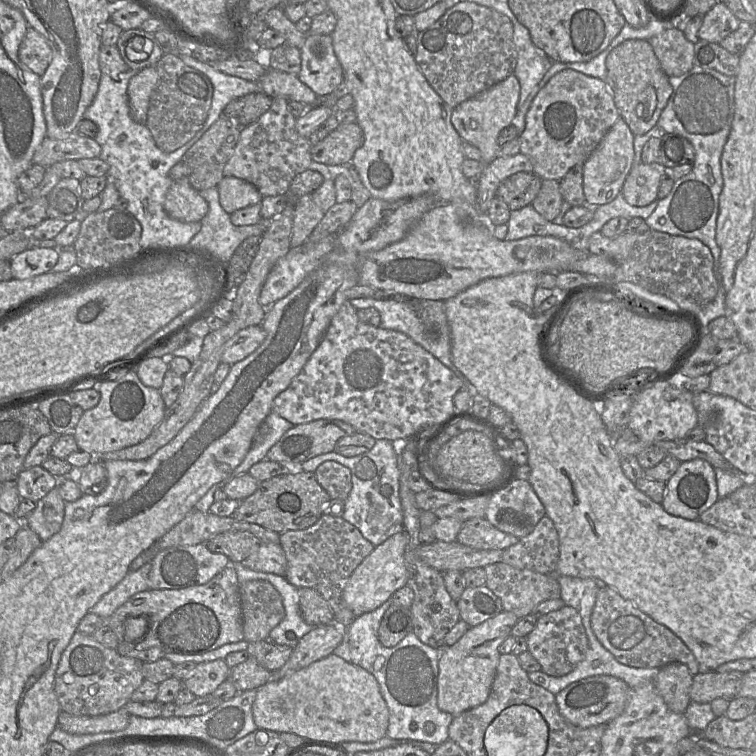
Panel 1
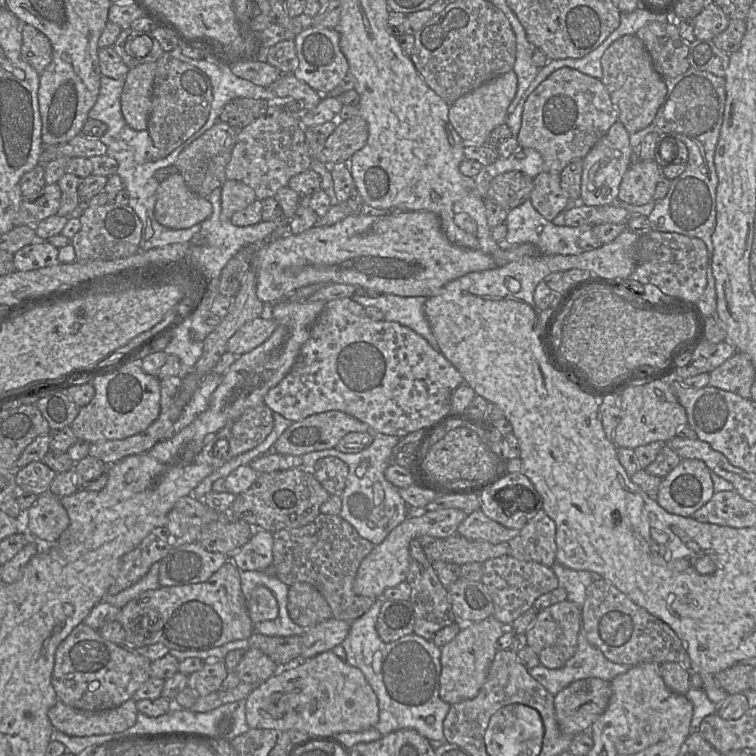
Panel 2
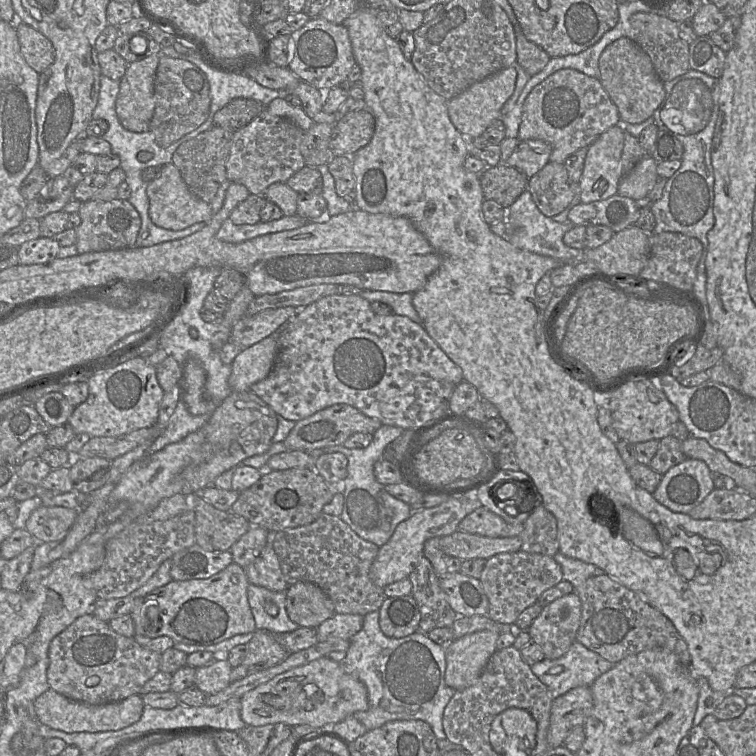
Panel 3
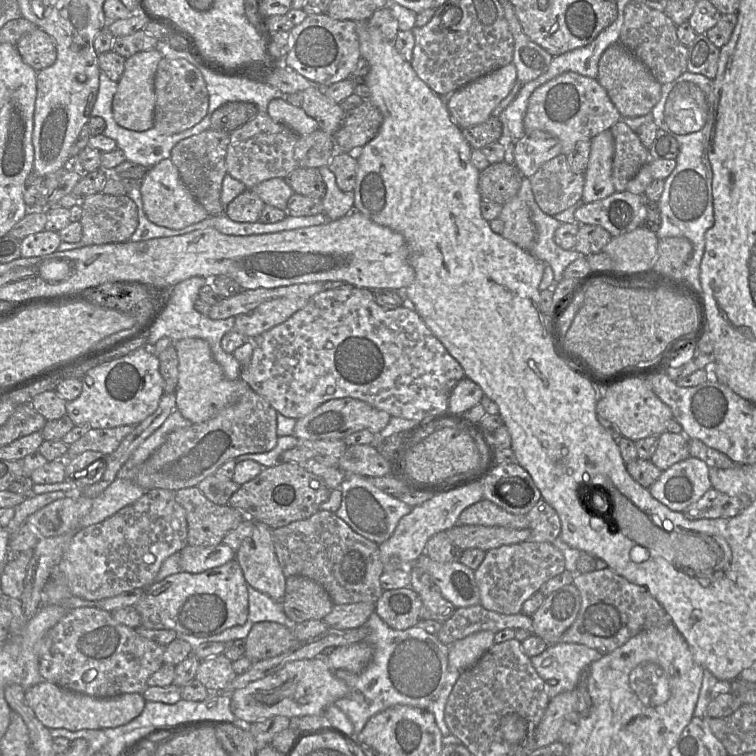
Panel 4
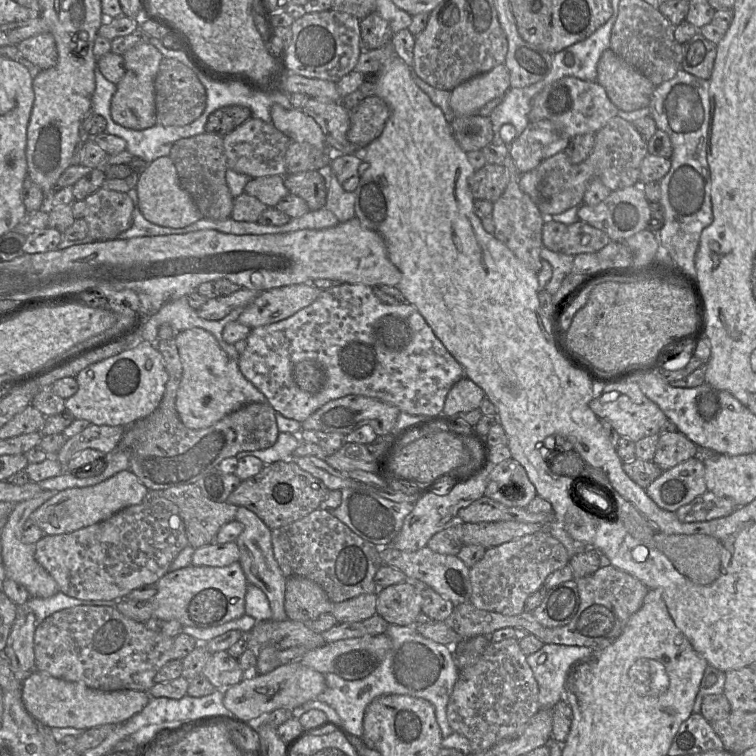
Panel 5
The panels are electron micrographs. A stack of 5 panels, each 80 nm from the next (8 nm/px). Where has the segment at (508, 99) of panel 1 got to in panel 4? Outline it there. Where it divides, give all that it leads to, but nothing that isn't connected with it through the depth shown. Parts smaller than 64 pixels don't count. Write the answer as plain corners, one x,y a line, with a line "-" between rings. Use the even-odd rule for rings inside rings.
510,63
454,91
444,98
452,120
461,129
483,123
507,97
516,80
516,66

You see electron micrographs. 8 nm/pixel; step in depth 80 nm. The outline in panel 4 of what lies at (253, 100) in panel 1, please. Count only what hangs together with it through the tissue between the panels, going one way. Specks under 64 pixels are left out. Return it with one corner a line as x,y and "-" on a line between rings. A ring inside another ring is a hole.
228,102
213,112
210,129
231,133
256,117
258,113
258,108
253,103

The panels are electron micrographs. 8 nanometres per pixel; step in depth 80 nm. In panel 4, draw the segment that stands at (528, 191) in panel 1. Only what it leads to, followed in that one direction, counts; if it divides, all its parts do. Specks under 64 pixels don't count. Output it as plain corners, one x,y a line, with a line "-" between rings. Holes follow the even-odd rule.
489,164
479,173
478,188
483,200
503,205
515,197
522,183
522,174
513,164

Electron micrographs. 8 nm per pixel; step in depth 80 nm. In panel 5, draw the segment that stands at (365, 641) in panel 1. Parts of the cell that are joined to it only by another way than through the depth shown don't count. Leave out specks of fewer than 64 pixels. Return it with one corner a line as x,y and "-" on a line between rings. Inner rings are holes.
389,625
385,634
391,640
391,649
368,676
361,680
348,681
336,674
323,674
326,688
316,700
333,708
348,733
362,739
364,712
372,700
390,694
422,698
434,706
442,738
447,738
454,732
447,720
447,704
459,677
452,647
423,637
415,625

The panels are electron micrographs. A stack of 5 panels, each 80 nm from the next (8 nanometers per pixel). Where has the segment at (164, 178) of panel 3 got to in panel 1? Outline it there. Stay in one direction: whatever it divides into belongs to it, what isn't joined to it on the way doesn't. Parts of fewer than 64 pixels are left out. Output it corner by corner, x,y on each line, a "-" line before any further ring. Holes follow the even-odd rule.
180,178
173,180
173,183
168,189
165,196
164,209
173,219
182,222
199,222
208,213
209,204
201,193
191,186
188,178

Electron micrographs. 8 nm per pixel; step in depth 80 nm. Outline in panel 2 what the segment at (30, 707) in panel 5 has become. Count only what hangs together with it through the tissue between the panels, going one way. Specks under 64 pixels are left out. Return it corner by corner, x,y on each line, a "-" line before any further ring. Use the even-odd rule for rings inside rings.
132,698
117,707
98,711
75,709
58,700
48,711
48,718
54,730
79,737
122,732
136,723
137,715
136,701

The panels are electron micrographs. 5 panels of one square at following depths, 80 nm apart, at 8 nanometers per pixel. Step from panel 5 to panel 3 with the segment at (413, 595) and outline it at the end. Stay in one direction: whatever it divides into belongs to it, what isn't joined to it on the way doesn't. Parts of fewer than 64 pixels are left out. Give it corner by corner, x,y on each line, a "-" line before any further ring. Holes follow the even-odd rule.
413,596
386,597
379,608
379,625
390,638
403,638
418,630
420,612

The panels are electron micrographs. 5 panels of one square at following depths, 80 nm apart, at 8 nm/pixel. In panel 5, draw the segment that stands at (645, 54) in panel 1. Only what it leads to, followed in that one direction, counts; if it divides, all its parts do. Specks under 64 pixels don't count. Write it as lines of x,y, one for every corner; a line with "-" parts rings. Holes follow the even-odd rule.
610,48
602,53
597,65
597,73
596,81
604,87
608,97
618,109
630,112
649,106
656,86
618,57

